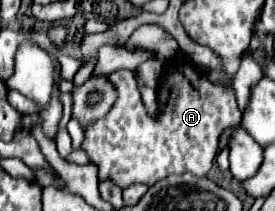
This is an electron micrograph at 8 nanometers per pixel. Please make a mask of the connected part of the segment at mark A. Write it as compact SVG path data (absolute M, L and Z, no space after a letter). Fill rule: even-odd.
M174 64L166 68L172 70L168 82L158 86L158 120L146 114L136 90L134 74L130 70L116 70L108 78L112 78L112 84L118 90L118 100L106 118L86 130L82 148L88 152L90 162L100 168L98 176L114 180L120 188L130 186L132 182L152 186L160 178L184 172L206 176L218 154L220 134L242 118L230 88L226 90L212 84L204 74L188 64Z

